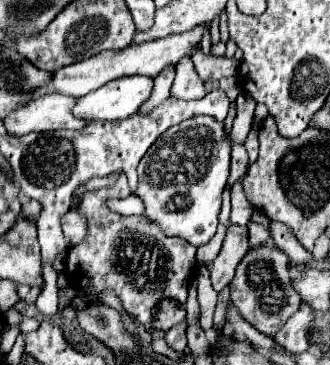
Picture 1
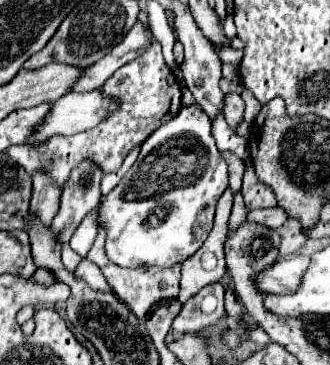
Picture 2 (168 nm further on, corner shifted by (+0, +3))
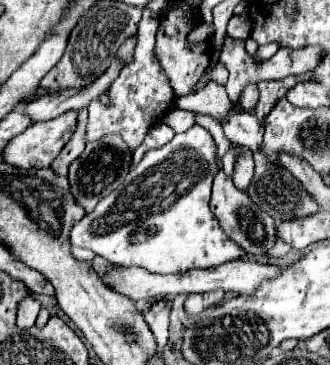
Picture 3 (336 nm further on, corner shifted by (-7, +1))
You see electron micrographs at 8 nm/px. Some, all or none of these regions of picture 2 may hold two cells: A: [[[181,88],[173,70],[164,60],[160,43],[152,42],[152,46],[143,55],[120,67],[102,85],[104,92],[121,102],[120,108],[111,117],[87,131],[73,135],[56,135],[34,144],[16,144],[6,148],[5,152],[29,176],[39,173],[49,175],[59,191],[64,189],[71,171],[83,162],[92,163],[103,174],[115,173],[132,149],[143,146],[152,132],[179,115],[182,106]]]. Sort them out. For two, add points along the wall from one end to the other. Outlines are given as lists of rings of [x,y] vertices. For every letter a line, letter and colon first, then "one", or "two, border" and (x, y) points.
A: one

